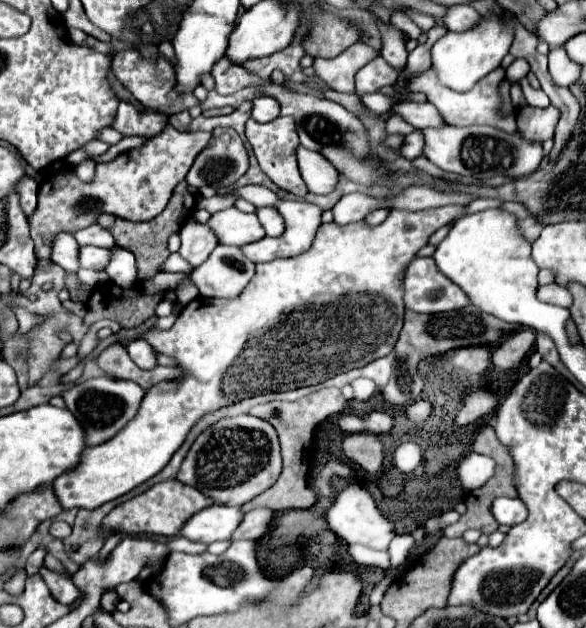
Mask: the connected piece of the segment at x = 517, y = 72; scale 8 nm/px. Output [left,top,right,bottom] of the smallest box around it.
[507,59,529,81]

